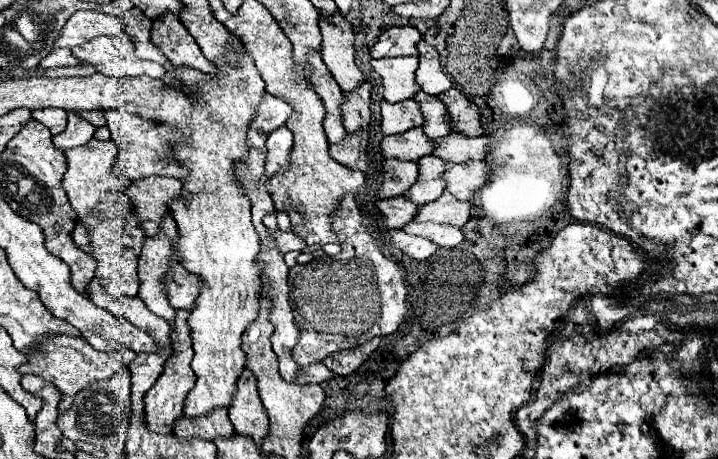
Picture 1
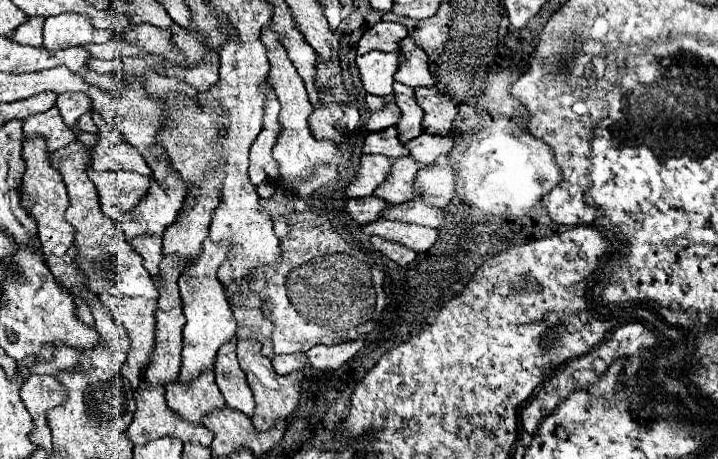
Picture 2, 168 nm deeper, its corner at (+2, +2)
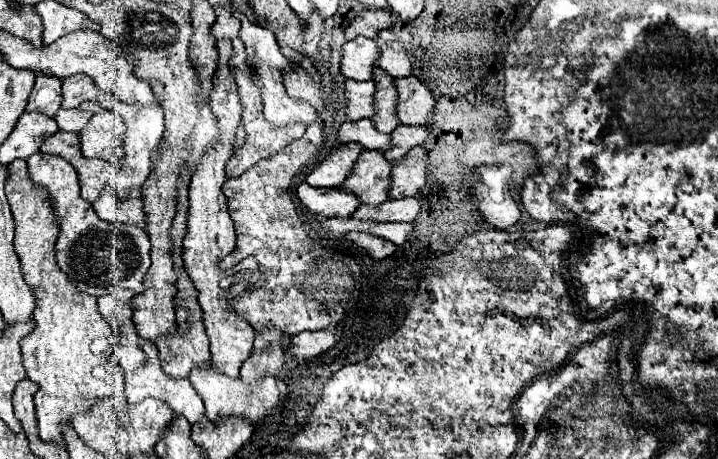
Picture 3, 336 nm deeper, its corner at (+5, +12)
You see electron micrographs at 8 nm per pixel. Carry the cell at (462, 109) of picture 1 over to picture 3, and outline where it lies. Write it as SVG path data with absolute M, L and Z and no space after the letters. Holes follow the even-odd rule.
M416 76L396 78L394 84L398 90L398 120L402 124L426 124L428 114L434 110L436 104L430 90Z

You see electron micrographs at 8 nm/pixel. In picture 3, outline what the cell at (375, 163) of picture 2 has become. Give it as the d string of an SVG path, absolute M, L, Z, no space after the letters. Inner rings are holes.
M340 144L330 150L330 154L306 176L306 182L314 188L334 188L346 180L354 160L362 152L360 144Z

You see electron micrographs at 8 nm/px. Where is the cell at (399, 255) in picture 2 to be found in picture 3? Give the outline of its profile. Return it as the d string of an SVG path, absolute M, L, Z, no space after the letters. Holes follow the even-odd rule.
M348 232L346 238L350 242L354 242L356 246L360 246L362 250L366 250L370 254L370 258L374 260L382 260L390 254L394 254L396 250L396 244L388 242L388 240L382 240L378 236L372 236L372 234L362 234L362 232Z

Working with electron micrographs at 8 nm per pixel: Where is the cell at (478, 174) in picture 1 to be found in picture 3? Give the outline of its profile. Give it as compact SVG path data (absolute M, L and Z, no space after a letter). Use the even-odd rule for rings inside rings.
M414 146L408 150L408 154L400 160L392 162L390 172L390 188L388 188L388 200L416 196L420 188L426 184L426 154L420 146Z

